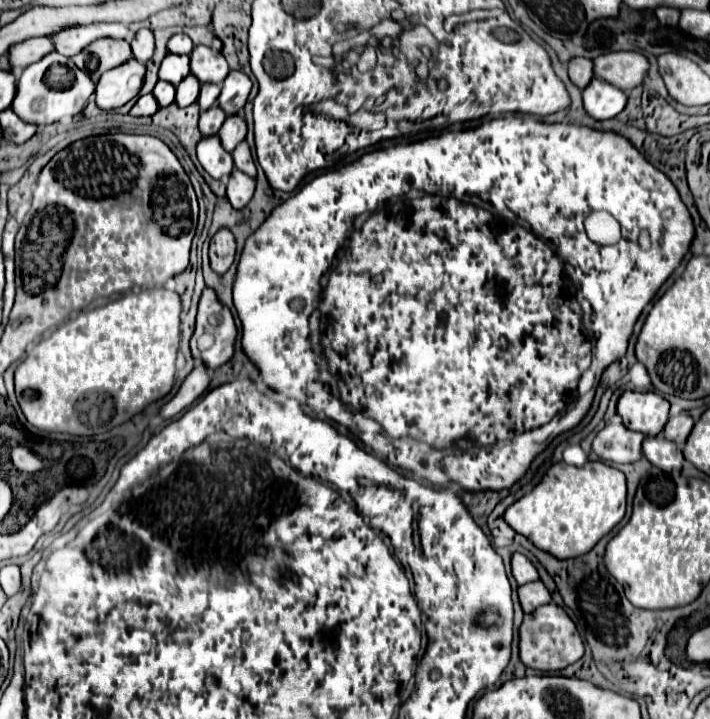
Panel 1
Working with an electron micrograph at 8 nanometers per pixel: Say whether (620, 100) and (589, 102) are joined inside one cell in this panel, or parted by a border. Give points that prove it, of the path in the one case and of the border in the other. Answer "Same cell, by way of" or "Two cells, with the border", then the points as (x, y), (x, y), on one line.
Same cell, by way of (606, 103), (590, 103)

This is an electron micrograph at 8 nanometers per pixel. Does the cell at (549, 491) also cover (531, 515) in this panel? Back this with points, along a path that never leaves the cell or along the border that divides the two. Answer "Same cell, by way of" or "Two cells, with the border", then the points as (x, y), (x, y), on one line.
Same cell, by way of (533, 517)

